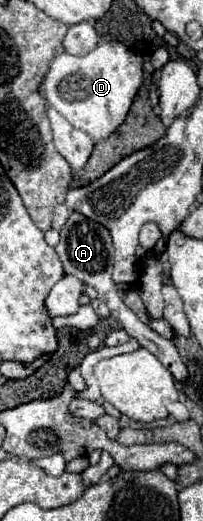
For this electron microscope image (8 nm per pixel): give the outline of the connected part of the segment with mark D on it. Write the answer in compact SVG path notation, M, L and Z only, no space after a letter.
M100 43L84 57L60 53L50 63L44 79L44 97L68 123L92 139L106 139L124 121L138 87L142 85L142 57L122 43Z

